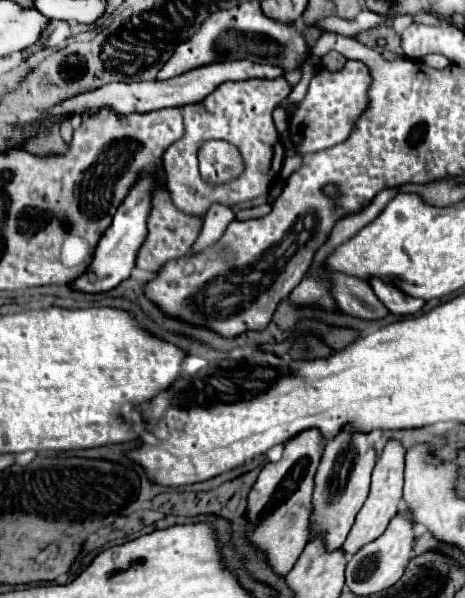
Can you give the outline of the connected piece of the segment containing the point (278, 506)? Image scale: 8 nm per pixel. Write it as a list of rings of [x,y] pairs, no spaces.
[[[318,428],[296,434],[286,442],[282,460],[268,462],[262,468],[254,488],[250,490],[248,536],[256,546],[260,546],[268,554],[270,566],[282,576],[296,564],[304,546],[312,538],[312,492],[314,474],[322,458],[322,444],[324,436],[318,432]]]

